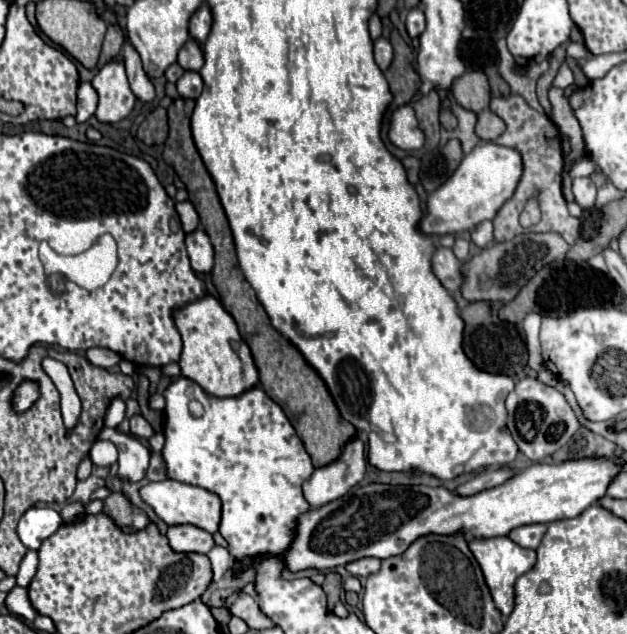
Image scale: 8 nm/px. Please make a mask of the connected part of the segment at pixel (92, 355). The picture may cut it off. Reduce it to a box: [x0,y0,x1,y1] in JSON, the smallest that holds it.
[86,347,122,369]

